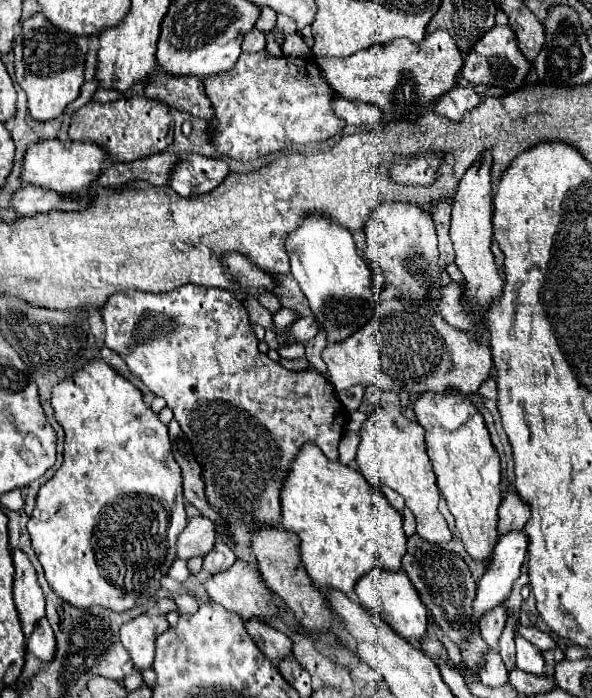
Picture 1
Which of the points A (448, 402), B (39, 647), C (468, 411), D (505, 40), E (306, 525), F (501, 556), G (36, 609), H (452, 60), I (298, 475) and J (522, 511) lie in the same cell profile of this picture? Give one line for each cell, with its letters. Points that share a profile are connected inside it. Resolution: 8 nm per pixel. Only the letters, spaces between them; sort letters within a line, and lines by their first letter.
A C
B
D
E I
F
G
H
J

